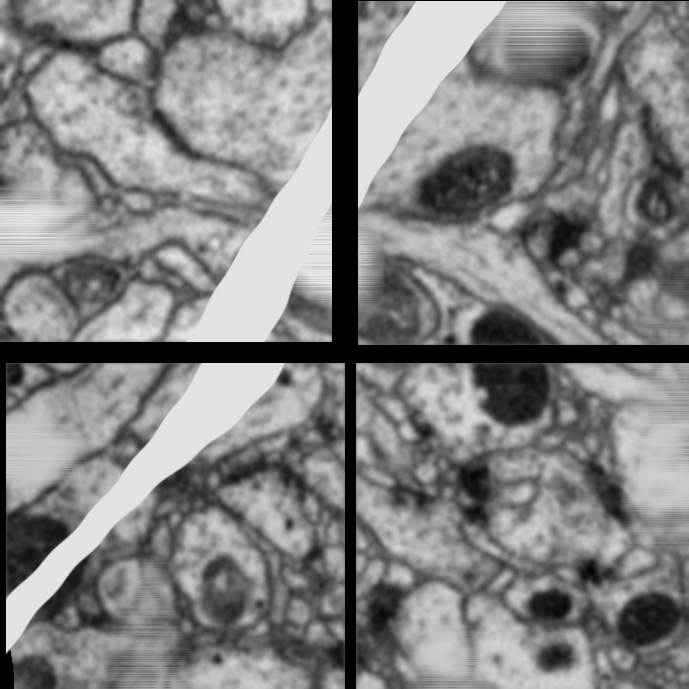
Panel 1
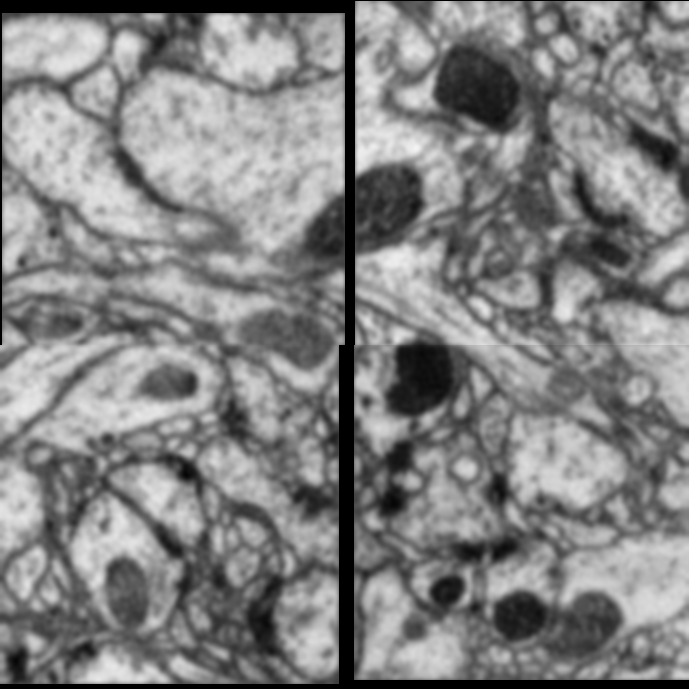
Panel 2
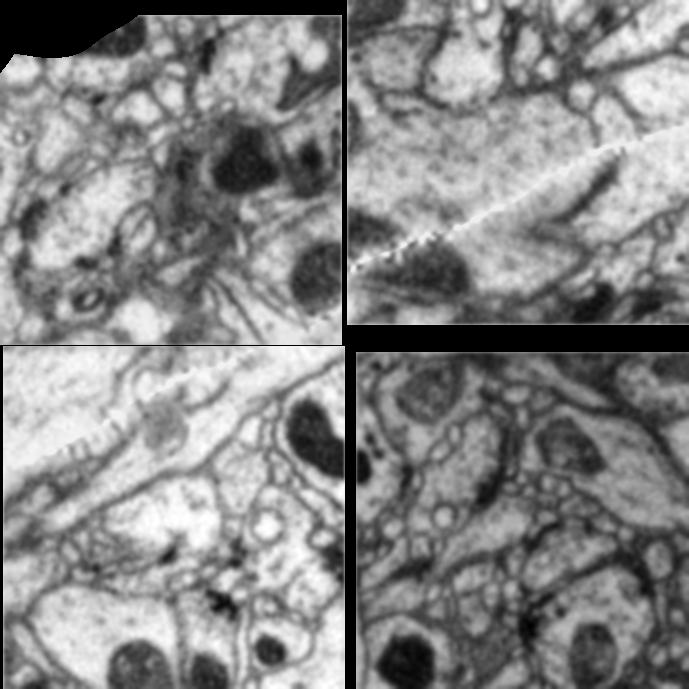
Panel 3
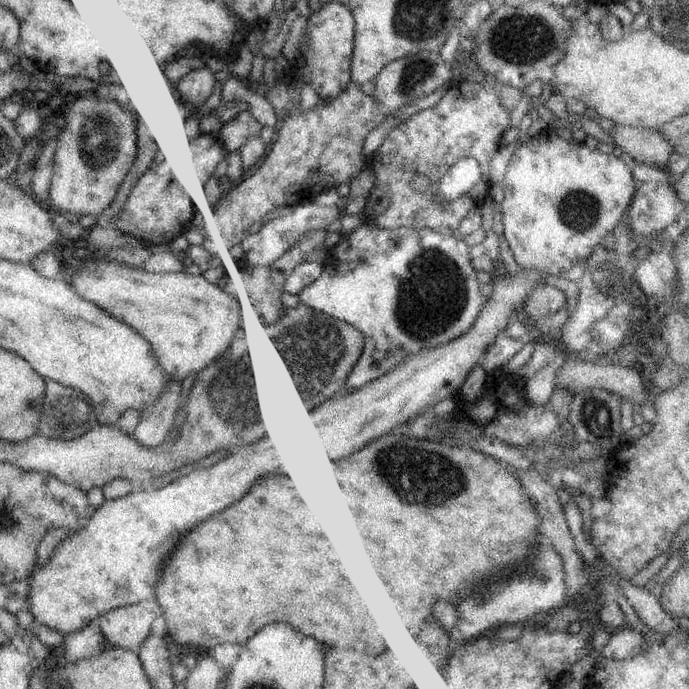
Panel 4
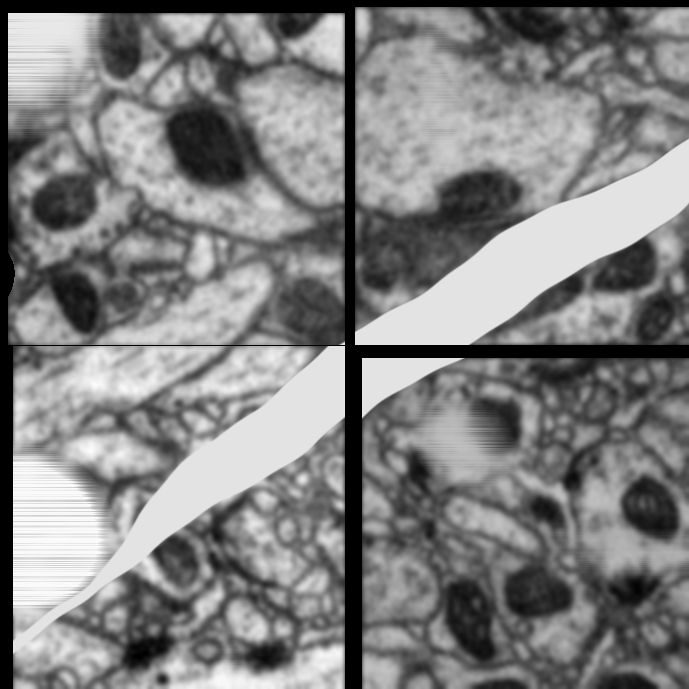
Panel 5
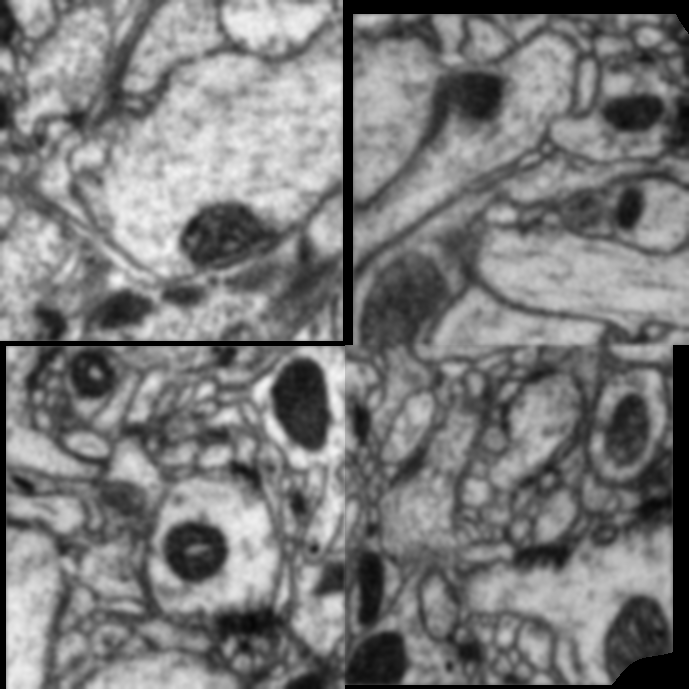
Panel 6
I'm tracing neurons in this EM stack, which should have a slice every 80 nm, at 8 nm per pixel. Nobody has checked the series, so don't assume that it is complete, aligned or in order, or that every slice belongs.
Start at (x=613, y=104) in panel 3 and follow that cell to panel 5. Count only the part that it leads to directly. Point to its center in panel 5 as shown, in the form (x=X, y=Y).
(x=167, y=90)

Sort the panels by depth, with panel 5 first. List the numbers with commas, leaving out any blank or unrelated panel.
5, 6, 4, 1, 2, 3

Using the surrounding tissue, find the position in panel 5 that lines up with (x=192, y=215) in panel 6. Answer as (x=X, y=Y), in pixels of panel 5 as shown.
(x=482, y=171)

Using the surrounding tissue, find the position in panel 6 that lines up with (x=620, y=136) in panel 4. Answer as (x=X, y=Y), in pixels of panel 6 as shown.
(x=182, y=639)

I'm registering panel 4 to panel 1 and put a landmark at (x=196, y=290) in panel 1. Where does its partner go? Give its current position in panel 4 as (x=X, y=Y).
(x=169, y=379)

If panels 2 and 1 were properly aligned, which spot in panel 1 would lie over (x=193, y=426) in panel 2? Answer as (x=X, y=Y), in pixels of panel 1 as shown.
(x=290, y=437)

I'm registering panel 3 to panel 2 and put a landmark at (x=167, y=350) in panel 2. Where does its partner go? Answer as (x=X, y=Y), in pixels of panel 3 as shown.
(x=561, y=410)

